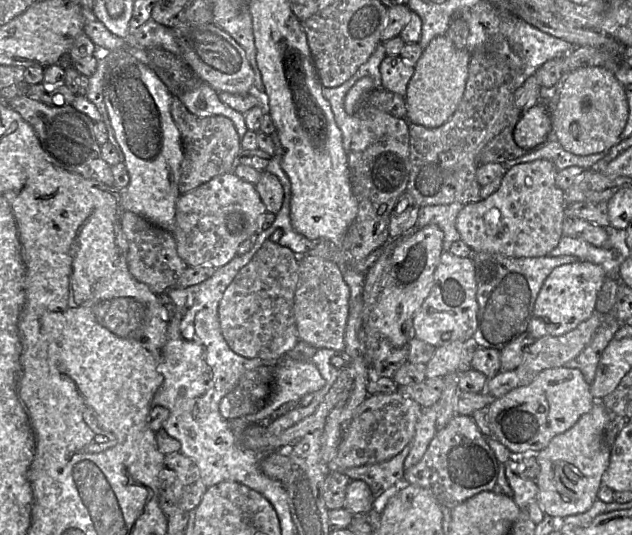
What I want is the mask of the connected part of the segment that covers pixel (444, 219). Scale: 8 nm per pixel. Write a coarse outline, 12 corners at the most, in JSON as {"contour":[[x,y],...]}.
{"contour":[[461,203],[420,207],[414,228],[437,225],[443,251],[461,239]]}

